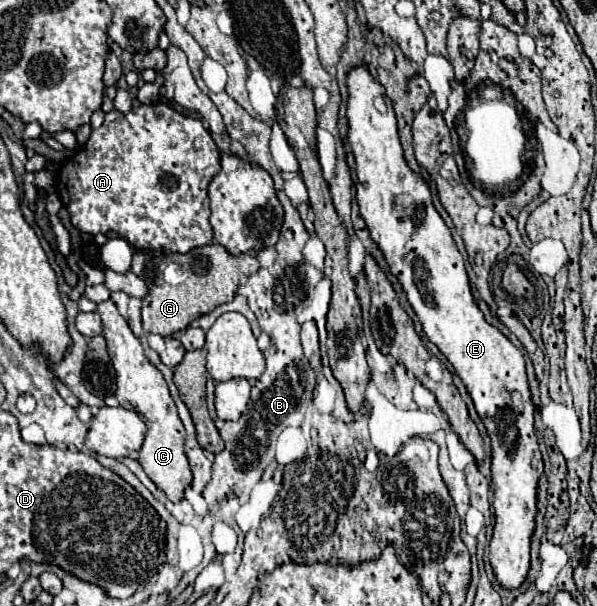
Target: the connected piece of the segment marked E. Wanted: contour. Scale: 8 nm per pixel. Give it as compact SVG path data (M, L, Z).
M366 66L354 68L348 72L348 110L346 118L350 124L348 142L352 146L352 152L356 156L356 190L358 190L358 206L360 214L368 226L370 238L378 244L382 250L390 272L398 278L402 284L402 290L406 292L406 298L410 306L414 308L422 330L426 338L438 346L438 350L448 358L448 362L454 366L454 372L464 382L474 408L480 416L480 420L486 426L486 432L492 440L492 484L494 498L492 506L496 524L494 524L492 540L490 540L490 564L494 570L494 576L498 584L506 590L516 590L530 570L530 536L536 526L536 502L538 502L538 480L544 472L542 454L536 440L534 430L534 404L530 398L526 368L524 368L524 356L522 352L492 324L484 320L484 314L476 306L470 282L466 276L462 254L456 248L456 242L452 240L452 234L440 214L436 212L430 196L430 188L408 168L402 146L398 140L398 128L394 110L390 106L390 100L384 95L380 82L368 72Z

